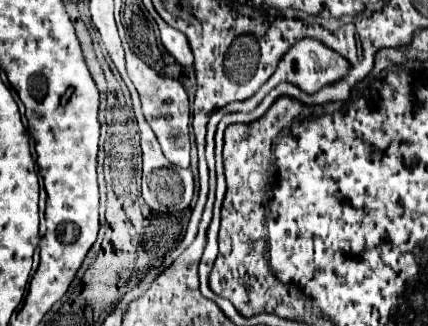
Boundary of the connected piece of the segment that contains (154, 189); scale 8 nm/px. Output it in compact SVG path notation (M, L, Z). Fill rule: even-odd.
M137 106L137 122L139 122L139 132L141 132L141 150L143 150L143 200L145 204L161 214L173 214L173 212L181 212L191 204L193 198L193 174L191 170L183 170L173 166L171 162L167 162L167 158L163 156L159 142L153 134L153 130L149 128L149 124L143 118L141 106Z

